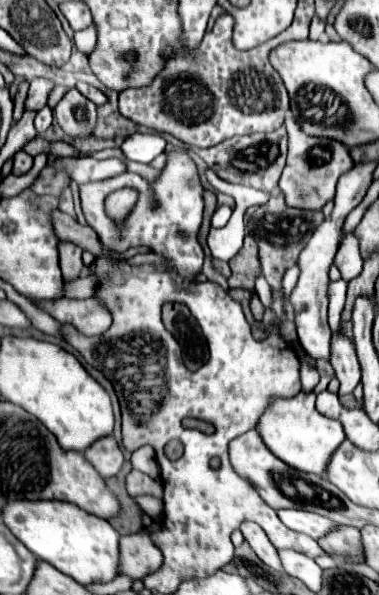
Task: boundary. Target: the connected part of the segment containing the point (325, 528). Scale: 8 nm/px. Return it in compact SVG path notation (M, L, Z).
M282 510L282 512L278 512L278 516L290 530L302 532L314 540L320 540L322 536L340 528L336 522L332 522L320 514L314 514L314 512L306 512L306 510Z

